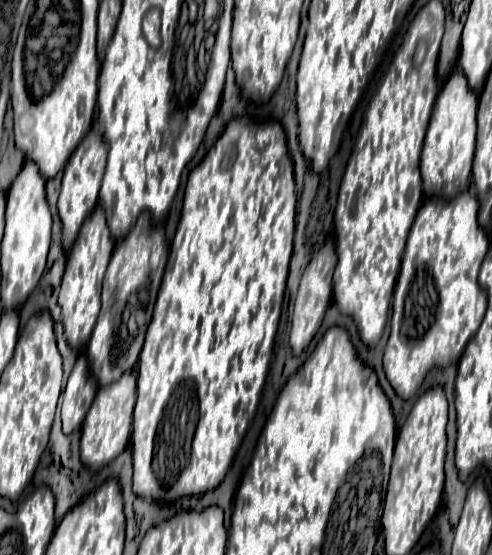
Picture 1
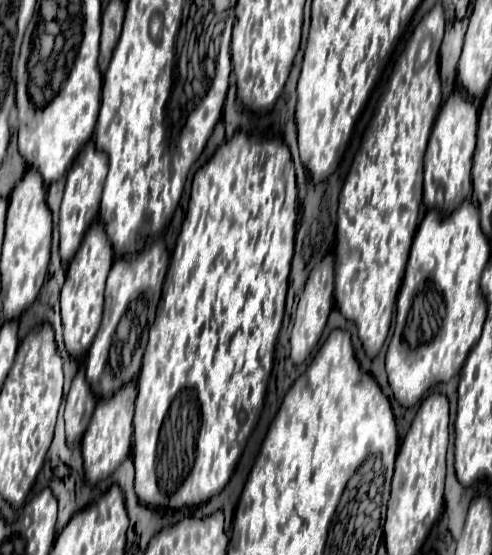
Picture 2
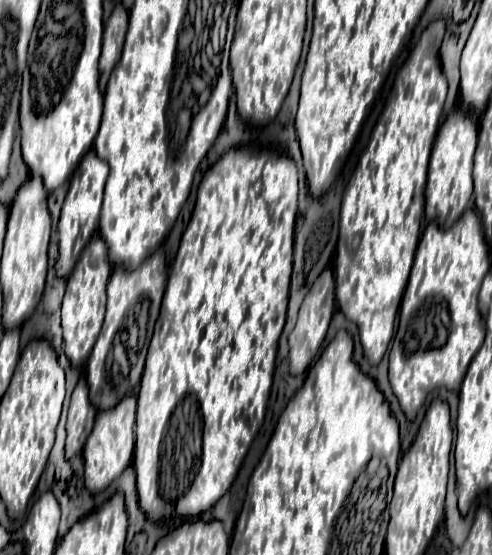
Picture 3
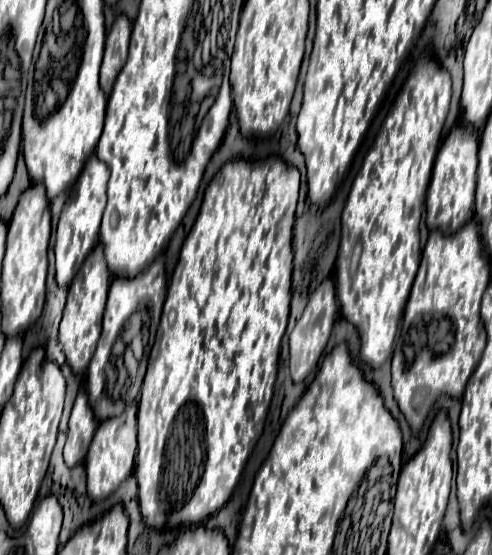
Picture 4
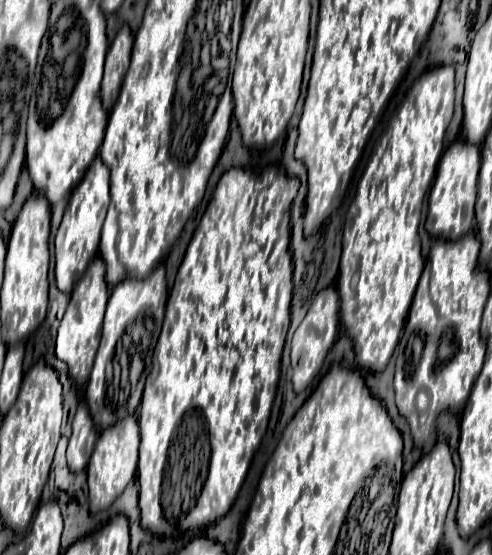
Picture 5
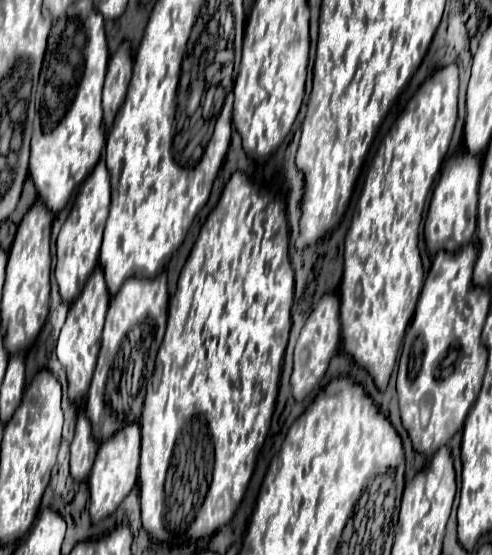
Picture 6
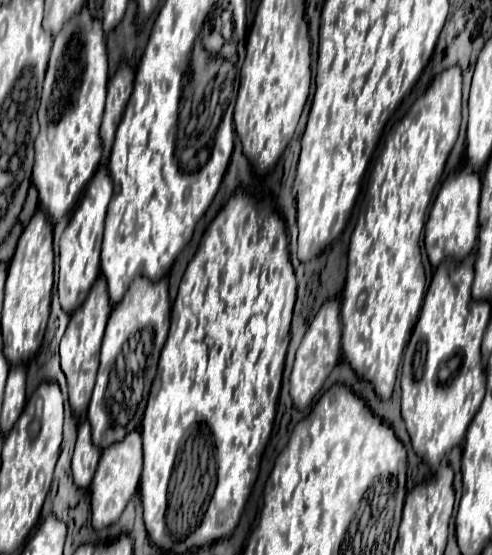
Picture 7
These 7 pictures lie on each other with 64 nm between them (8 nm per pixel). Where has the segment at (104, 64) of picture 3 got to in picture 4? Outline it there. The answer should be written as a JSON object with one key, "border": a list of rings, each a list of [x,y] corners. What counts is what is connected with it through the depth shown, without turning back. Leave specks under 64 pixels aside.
{"border":[[[118,16],[106,38],[106,50],[104,50],[102,70],[100,70],[100,86],[106,96],[110,96],[112,84],[120,74],[120,68],[124,68],[124,60],[128,58],[130,32],[132,32],[130,20],[126,16]]]}

